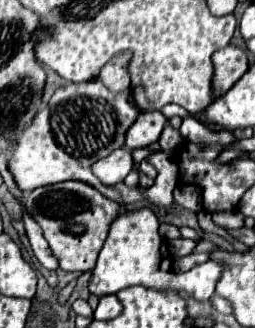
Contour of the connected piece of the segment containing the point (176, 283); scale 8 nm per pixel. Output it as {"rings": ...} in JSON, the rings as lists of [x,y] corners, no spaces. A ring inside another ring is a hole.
{"rings":[[[142,206],[138,210],[122,212],[110,224],[108,238],[100,250],[88,288],[90,288],[90,294],[106,296],[106,294],[116,294],[128,286],[146,286],[146,288],[164,290],[164,292],[166,290],[188,292],[194,300],[206,302],[214,294],[214,286],[220,278],[220,272],[222,272],[222,266],[208,260],[188,270],[186,274],[174,274],[168,248],[164,244],[164,238],[158,234],[158,218],[148,206]]]}

